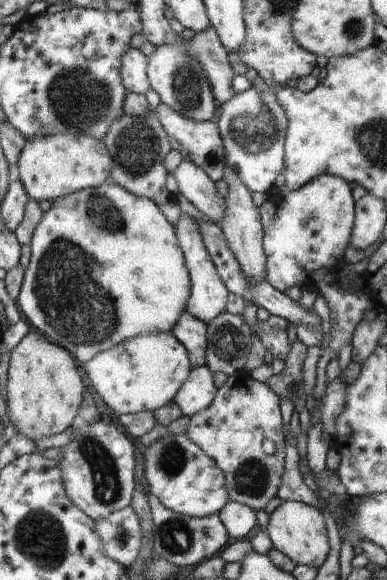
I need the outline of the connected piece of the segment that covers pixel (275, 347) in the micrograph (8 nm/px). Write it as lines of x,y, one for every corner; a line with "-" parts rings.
270,316
267,321
254,320
256,324
253,327
254,332
261,338
261,342
266,348
267,354
277,356
286,360
290,345
288,343
288,325
285,319
278,316

